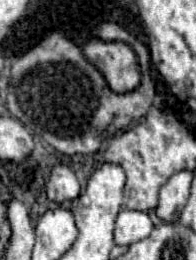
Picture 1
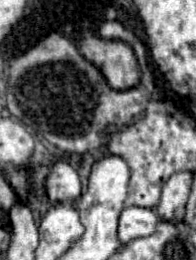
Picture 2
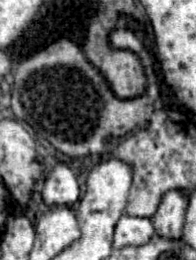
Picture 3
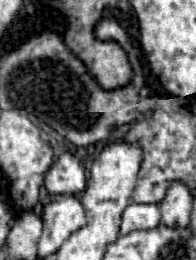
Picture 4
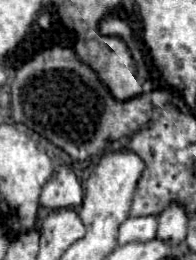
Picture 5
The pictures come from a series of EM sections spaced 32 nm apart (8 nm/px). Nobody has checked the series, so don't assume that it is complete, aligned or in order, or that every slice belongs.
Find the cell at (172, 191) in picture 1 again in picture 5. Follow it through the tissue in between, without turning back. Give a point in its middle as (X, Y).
(173, 224)

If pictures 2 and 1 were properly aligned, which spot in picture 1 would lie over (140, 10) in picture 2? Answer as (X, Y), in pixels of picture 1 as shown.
(143, 13)

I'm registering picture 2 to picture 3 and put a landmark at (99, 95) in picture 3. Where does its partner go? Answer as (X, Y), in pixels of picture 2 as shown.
(94, 88)

